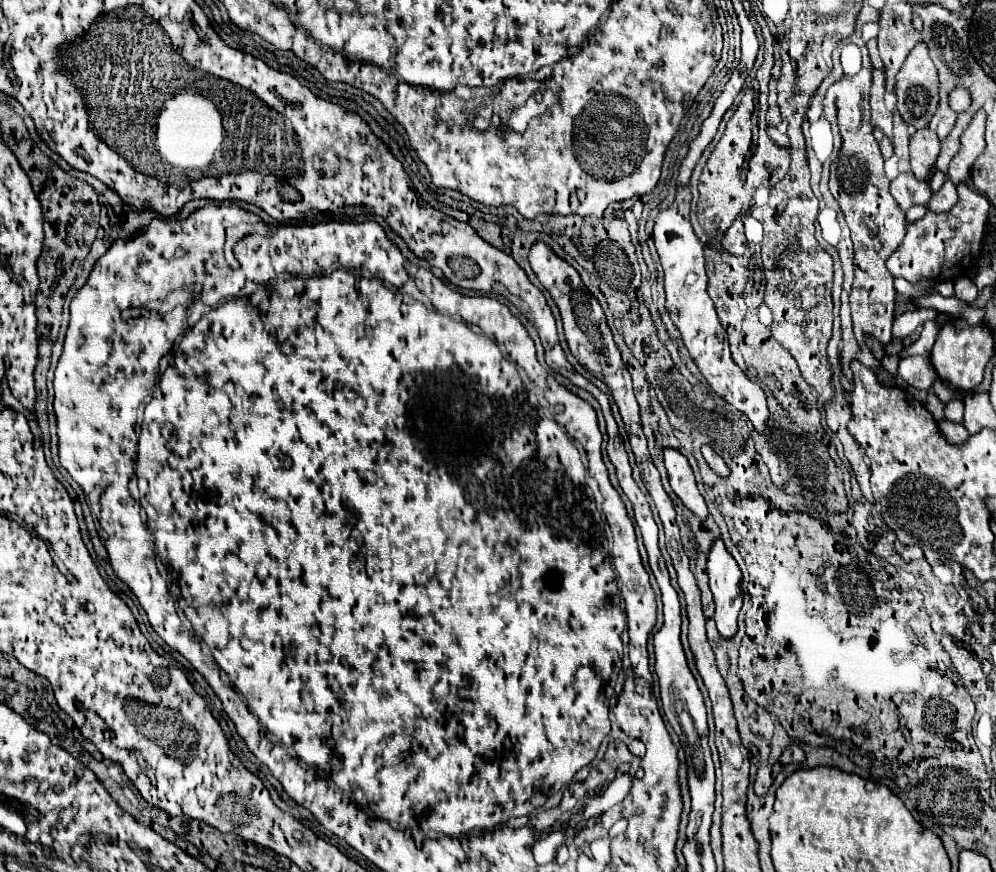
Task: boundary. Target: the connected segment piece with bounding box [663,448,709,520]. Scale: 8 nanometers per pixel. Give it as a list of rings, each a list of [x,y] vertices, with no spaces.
[[[665,448],[663,456],[665,456],[665,466],[667,466],[667,472],[669,472],[671,488],[681,498],[681,502],[693,514],[697,514],[699,520],[705,520],[709,516],[709,512],[707,512],[707,506],[705,506],[701,492],[697,490],[693,468],[689,466],[687,458],[675,448]]]

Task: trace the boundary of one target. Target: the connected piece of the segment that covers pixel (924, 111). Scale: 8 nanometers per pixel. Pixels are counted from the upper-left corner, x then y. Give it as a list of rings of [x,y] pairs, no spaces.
[[[919,42],[907,56],[905,64],[901,66],[901,70],[897,74],[895,94],[897,94],[897,110],[907,124],[911,124],[913,128],[919,130],[931,122],[931,118],[939,106],[939,74],[929,56],[929,48],[925,42]]]

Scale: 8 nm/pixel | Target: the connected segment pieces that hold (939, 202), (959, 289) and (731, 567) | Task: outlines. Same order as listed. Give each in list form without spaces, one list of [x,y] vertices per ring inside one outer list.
[[[945,180],[939,192],[933,194],[929,202],[929,210],[933,212],[949,212],[957,204],[957,186],[951,180]]]
[[[957,278],[955,280],[955,296],[967,304],[971,304],[975,298],[977,298],[979,290],[977,286],[969,280],[969,278]]]
[[[717,538],[709,550],[707,574],[715,598],[717,630],[723,638],[731,638],[737,632],[737,614],[743,603],[742,573],[721,538]]]

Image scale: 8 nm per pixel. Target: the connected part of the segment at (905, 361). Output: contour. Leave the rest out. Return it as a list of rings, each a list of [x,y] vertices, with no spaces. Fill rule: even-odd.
[[[907,356],[899,360],[897,376],[913,388],[929,390],[933,386],[935,370],[929,362],[929,356]]]

